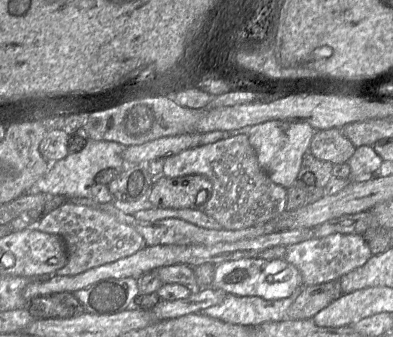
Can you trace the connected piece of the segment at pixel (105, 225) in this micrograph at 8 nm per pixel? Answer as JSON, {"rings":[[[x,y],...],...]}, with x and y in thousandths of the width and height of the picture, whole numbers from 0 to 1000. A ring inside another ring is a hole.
{"rings":[[[168,596],[125,629],[92,662],[104,688],[153,700],[170,739],[170,780],[132,807],[137,819],[188,819],[237,792],[282,780],[338,757],[369,721],[359,694],[338,671],[303,659],[288,638],[242,614]]]}

